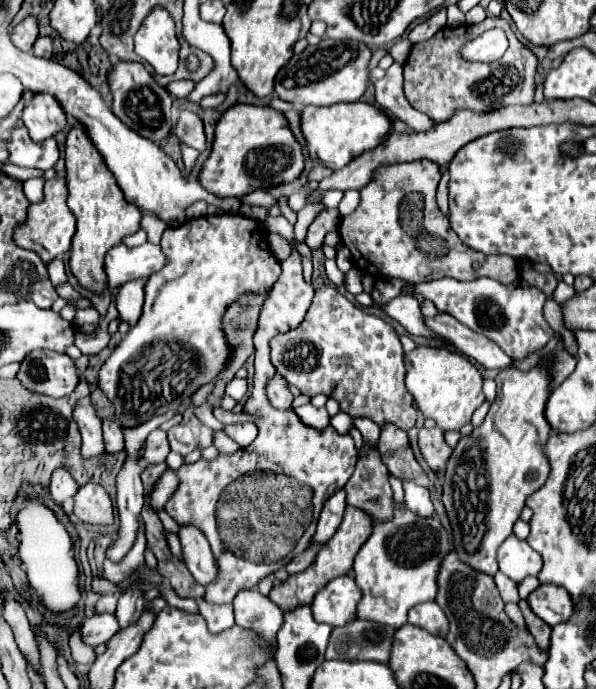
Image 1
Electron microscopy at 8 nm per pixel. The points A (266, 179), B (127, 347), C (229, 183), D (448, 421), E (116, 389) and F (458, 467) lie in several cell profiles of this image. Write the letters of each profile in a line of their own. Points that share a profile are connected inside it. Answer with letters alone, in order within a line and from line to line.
A C
B E
D
F

